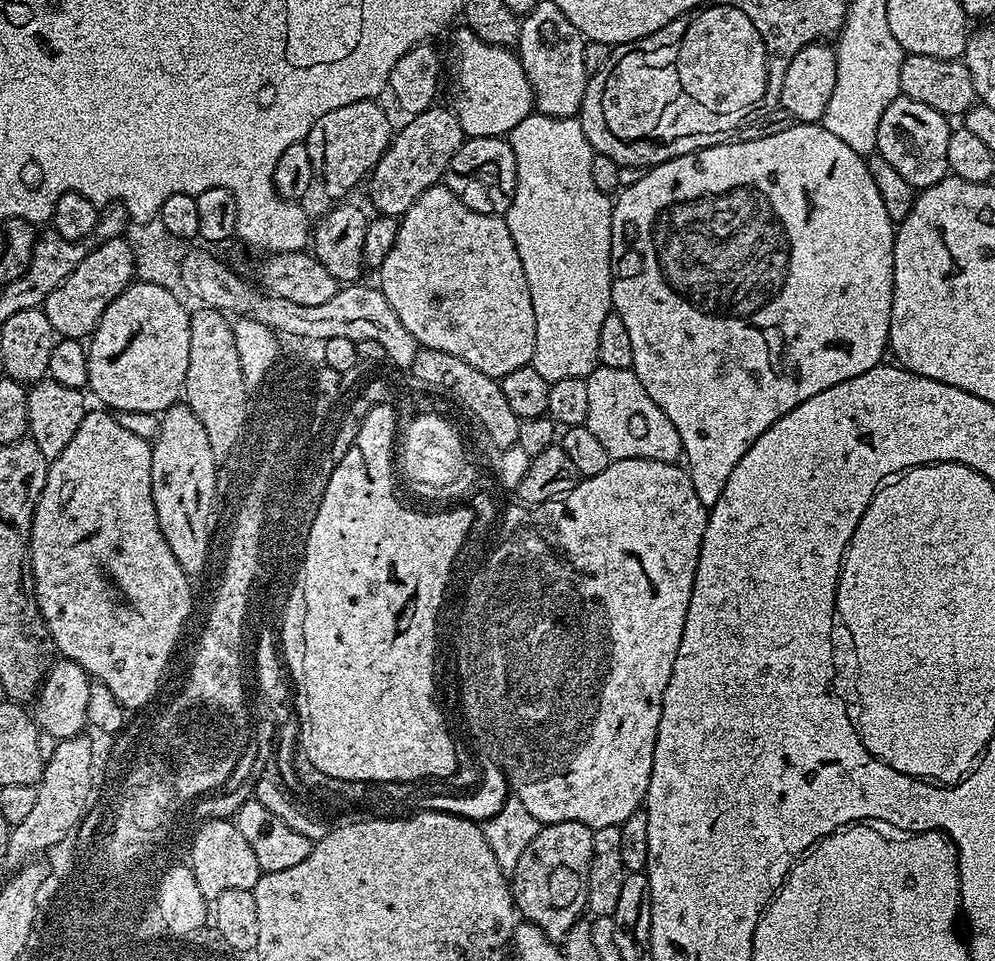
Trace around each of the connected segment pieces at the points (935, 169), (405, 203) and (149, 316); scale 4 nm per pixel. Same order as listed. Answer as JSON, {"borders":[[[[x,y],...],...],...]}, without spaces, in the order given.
{"borders":[[[[901,94],[886,106],[882,122],[878,122],[876,152],[890,162],[912,188],[923,190],[949,175],[946,149],[950,146],[951,133],[949,117],[943,112],[930,110],[930,106]]],[[[433,106],[425,112],[417,112],[404,129],[392,137],[382,158],[370,173],[368,196],[375,211],[382,216],[401,217],[426,190],[437,187],[443,181],[450,158],[466,139],[458,118],[447,107]]],[[[133,282],[128,285],[125,292],[118,294],[118,298],[114,298],[114,302],[110,302],[110,306],[106,306],[106,310],[102,314],[95,332],[92,333],[86,344],[88,349],[88,388],[90,392],[93,392],[104,403],[101,405],[105,409],[111,410],[113,413],[138,410],[139,412],[163,414],[169,408],[175,406],[183,397],[184,383],[186,382],[186,366],[190,366],[190,322],[192,318],[189,309],[184,309],[184,304],[180,299],[181,297],[177,293],[163,289],[162,286]]]]}

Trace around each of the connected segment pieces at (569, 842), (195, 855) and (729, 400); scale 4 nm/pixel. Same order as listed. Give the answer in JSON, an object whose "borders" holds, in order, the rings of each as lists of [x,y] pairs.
{"borders":[[[[582,822],[543,825],[534,842],[522,850],[518,866],[510,873],[512,900],[517,913],[557,942],[562,941],[567,931],[585,915],[588,906],[592,834],[593,829]]],[[[231,819],[205,820],[199,825],[192,840],[192,860],[190,867],[194,878],[198,878],[198,890],[209,898],[214,898],[226,890],[246,890],[253,888],[262,875],[255,855],[249,844],[243,840],[238,826]]],[[[794,122],[778,134],[770,134],[757,140],[741,138],[737,144],[720,143],[724,142],[713,143],[707,148],[700,148],[696,152],[667,160],[647,169],[640,175],[638,182],[634,182],[634,186],[624,188],[615,197],[612,206],[612,306],[622,318],[623,324],[626,325],[626,331],[630,334],[630,343],[634,349],[634,362],[631,369],[636,373],[638,382],[642,382],[642,390],[646,390],[646,394],[650,394],[650,398],[654,398],[658,410],[662,410],[662,414],[666,414],[666,418],[670,418],[670,422],[674,422],[674,430],[678,430],[678,438],[684,447],[683,459],[685,461],[688,459],[686,467],[690,474],[690,482],[694,482],[694,490],[698,493],[698,499],[702,501],[702,506],[709,510],[714,506],[714,502],[718,502],[718,498],[722,498],[722,489],[726,486],[726,481],[730,479],[730,470],[734,470],[734,466],[738,466],[738,458],[742,458],[742,454],[746,454],[746,450],[750,450],[750,446],[754,446],[754,442],[758,442],[758,438],[762,438],[762,434],[766,434],[766,430],[770,430],[770,426],[774,426],[774,422],[778,422],[778,418],[790,414],[790,410],[794,410],[794,406],[802,406],[802,402],[806,402],[806,398],[814,398],[814,394],[822,394],[822,390],[830,390],[830,386],[838,386],[838,382],[858,378],[858,374],[866,374],[866,370],[877,367],[885,359],[888,348],[888,331],[890,330],[890,306],[892,305],[892,283],[894,282],[894,238],[896,237],[896,228],[883,206],[882,195],[878,192],[874,178],[871,177],[867,159],[861,153],[850,150],[850,146],[846,146],[846,142],[842,142],[842,138],[830,134],[830,130],[826,130],[823,123]]]]}

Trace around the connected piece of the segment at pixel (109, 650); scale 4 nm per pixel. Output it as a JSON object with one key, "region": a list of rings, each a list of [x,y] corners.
{"region":[[[108,410],[100,412],[85,411],[82,426],[78,426],[74,438],[70,438],[66,450],[58,454],[56,460],[48,465],[46,486],[36,503],[32,519],[32,536],[28,539],[28,554],[32,558],[32,577],[36,583],[36,601],[44,624],[48,628],[49,637],[55,651],[65,660],[72,660],[87,672],[93,681],[102,683],[114,694],[123,709],[140,710],[149,702],[149,695],[156,686],[156,678],[167,660],[172,643],[181,643],[184,623],[192,612],[192,588],[190,578],[178,566],[178,558],[170,554],[170,546],[158,526],[158,514],[154,510],[152,497],[152,479],[150,478],[150,462],[152,461],[152,445],[149,441],[138,438],[131,430],[118,426],[115,415]]]}

